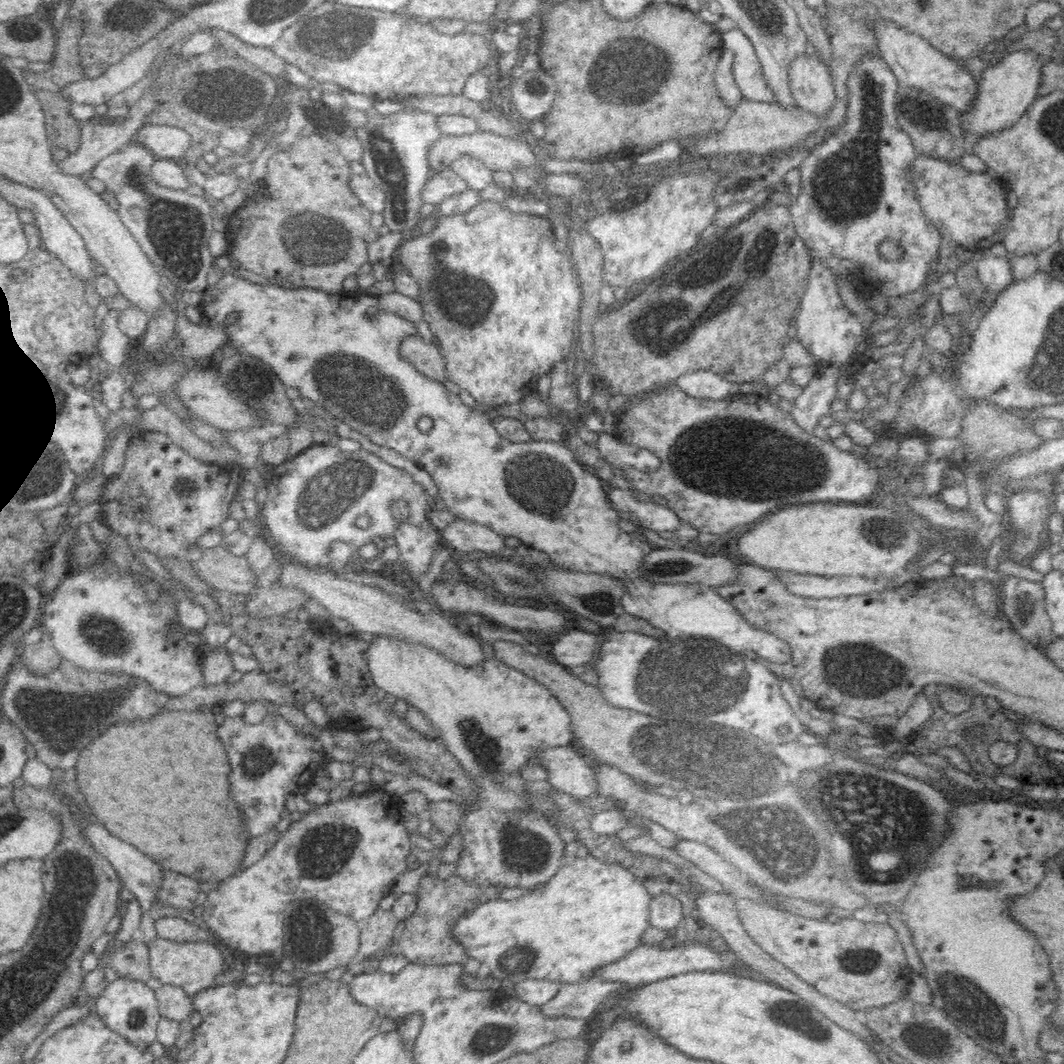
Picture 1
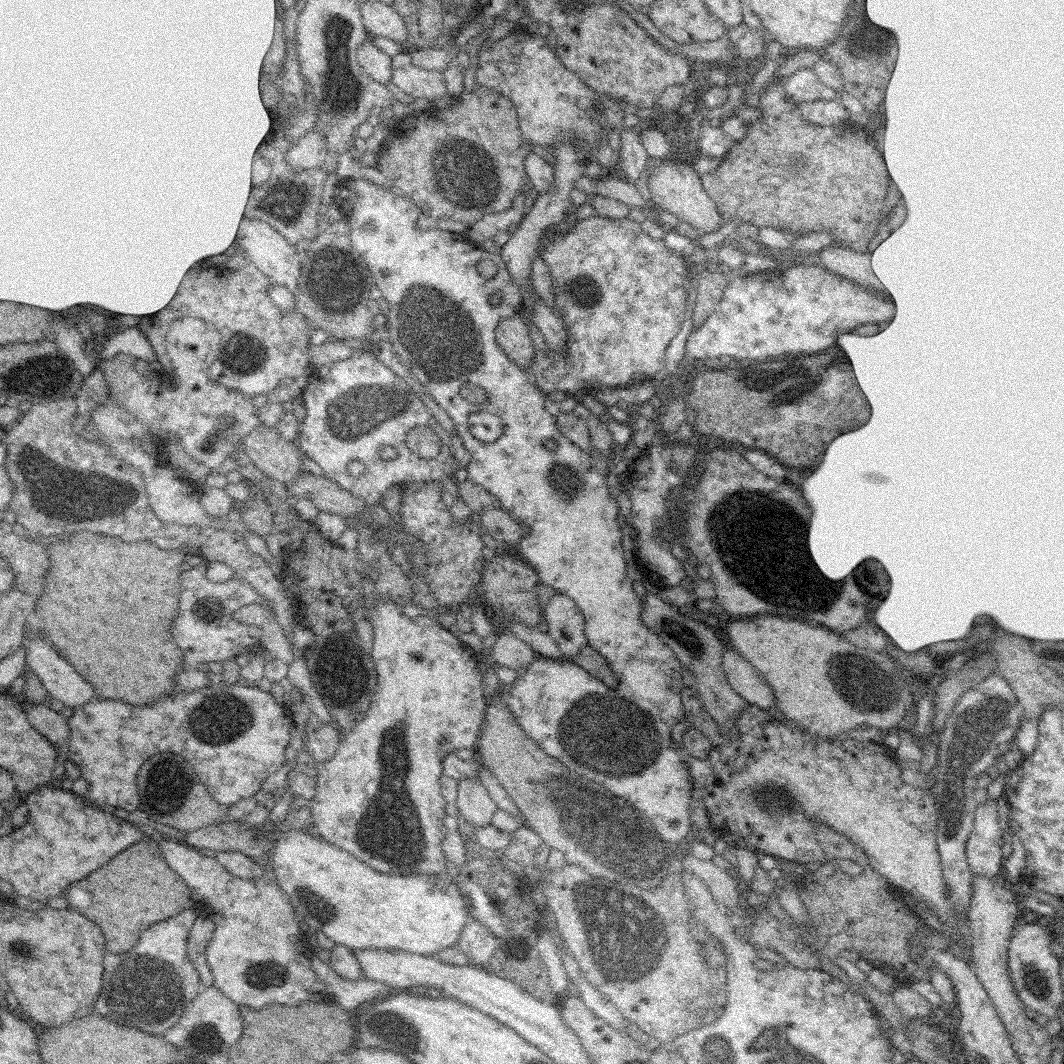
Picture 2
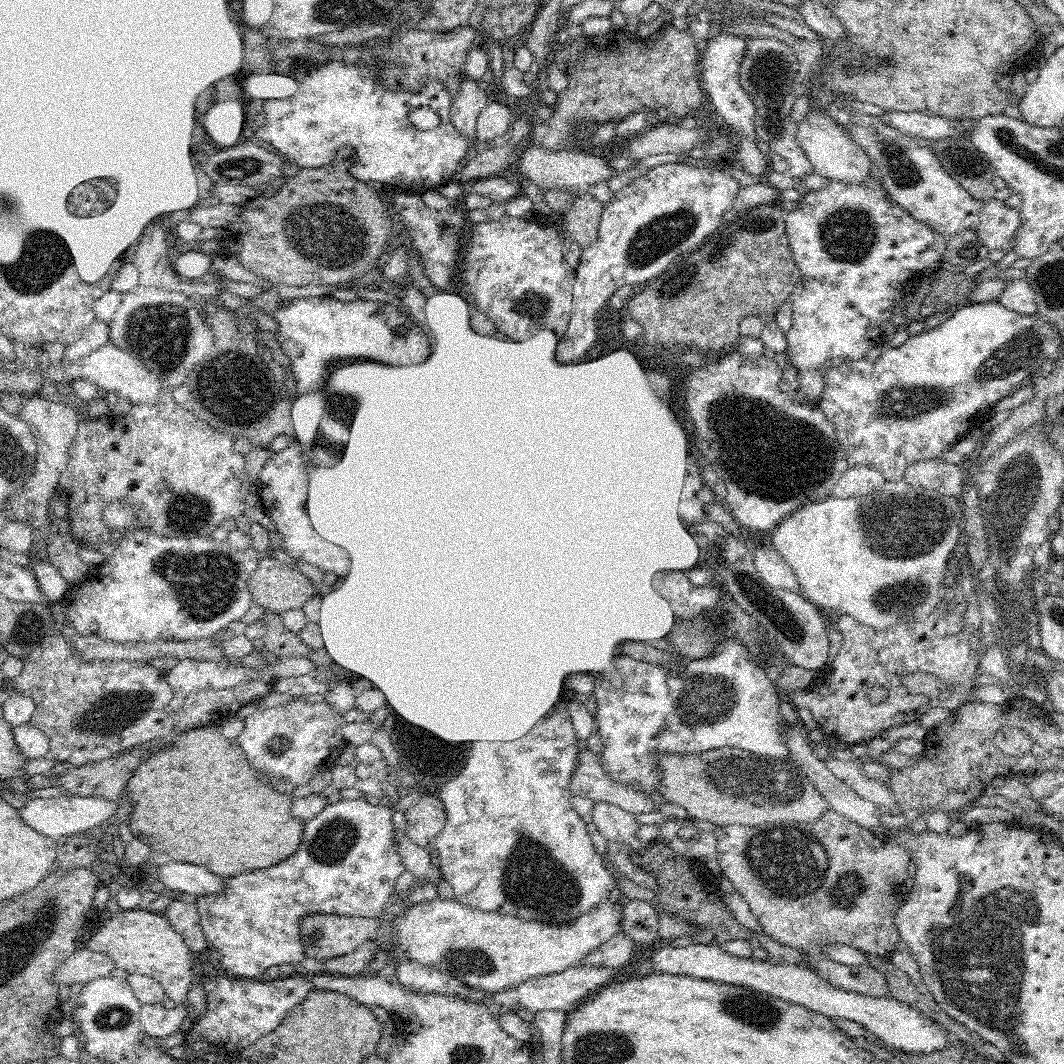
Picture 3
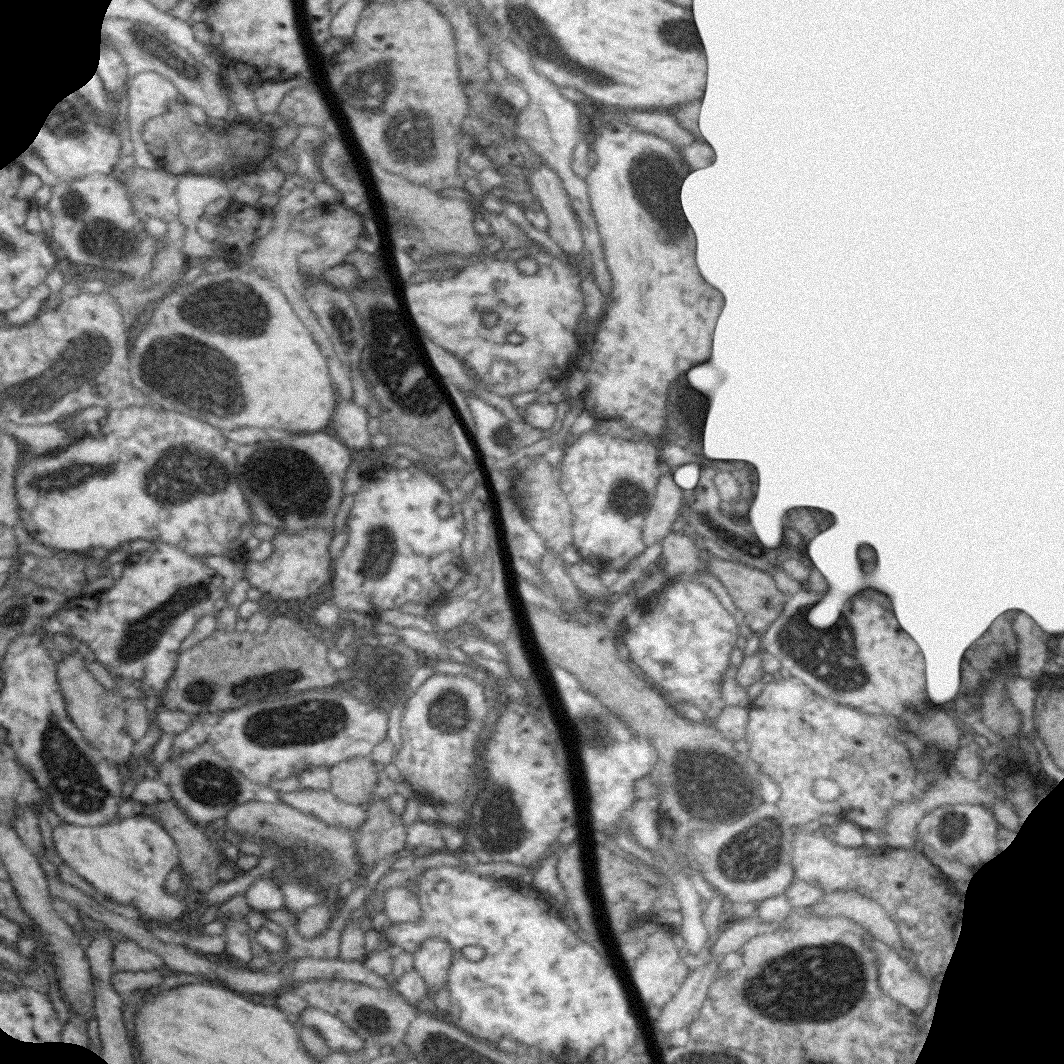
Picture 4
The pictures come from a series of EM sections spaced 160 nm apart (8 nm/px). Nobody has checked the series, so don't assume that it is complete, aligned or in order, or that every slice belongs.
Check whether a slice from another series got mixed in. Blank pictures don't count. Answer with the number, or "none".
none

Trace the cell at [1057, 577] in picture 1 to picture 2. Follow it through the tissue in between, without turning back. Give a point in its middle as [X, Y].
[984, 849]

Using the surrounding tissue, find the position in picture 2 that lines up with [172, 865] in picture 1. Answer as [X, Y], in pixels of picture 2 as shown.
[70, 663]

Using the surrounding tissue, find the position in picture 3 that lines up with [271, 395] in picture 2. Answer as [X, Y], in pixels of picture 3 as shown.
[228, 531]

